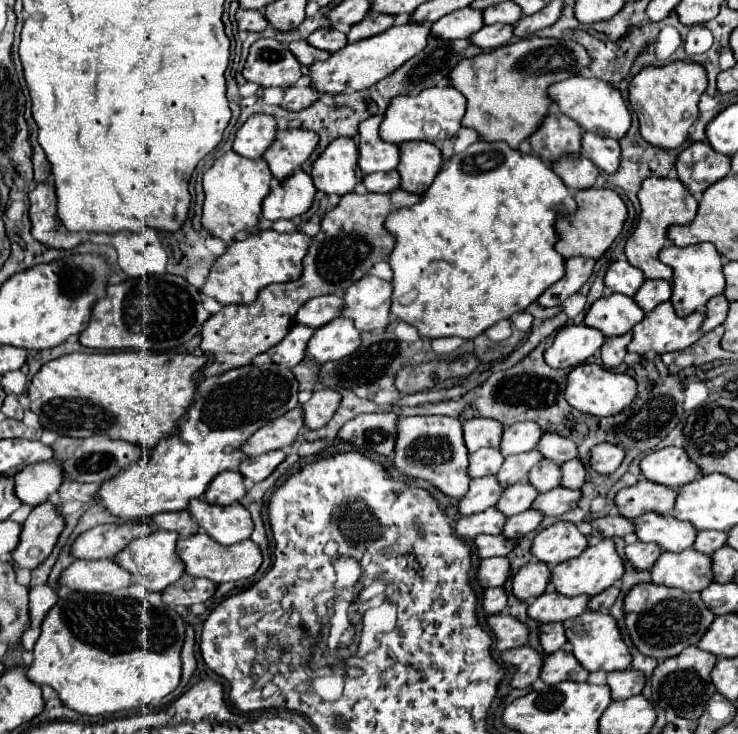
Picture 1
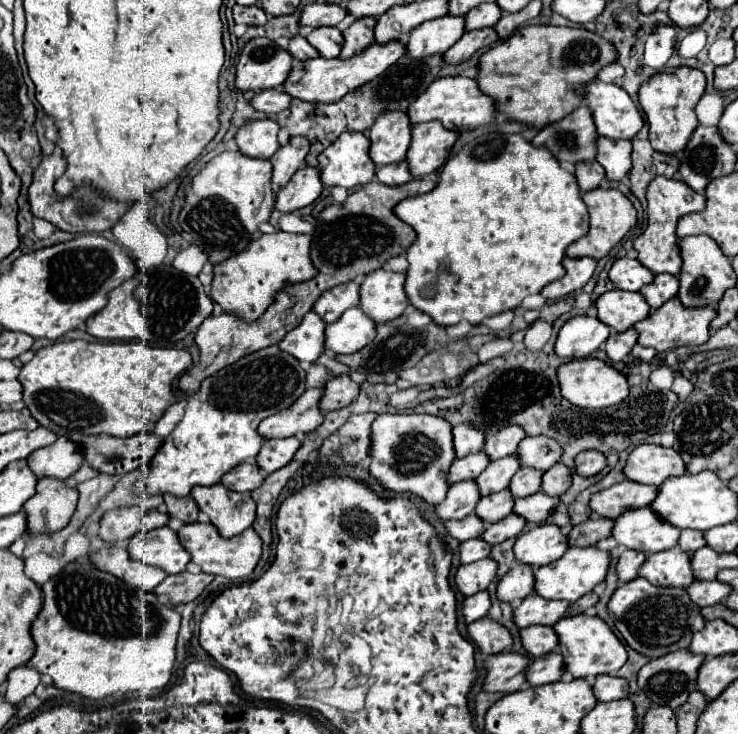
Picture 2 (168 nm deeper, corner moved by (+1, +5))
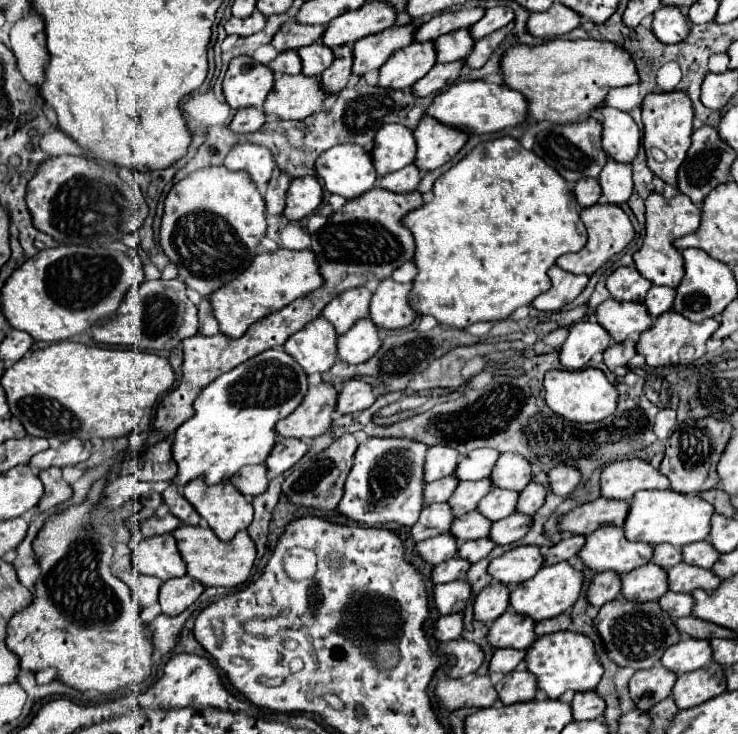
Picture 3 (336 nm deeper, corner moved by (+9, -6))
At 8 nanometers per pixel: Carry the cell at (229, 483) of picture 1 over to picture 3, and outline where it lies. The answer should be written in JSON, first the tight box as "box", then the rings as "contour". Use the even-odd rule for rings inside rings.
{"box":[230,465,268,497],"contour":[[[258,465],[258,467],[242,467],[242,471],[238,471],[238,475],[232,475],[230,483],[244,495],[244,497],[256,497],[260,493],[266,491],[268,487],[268,477],[266,477],[266,467]]]}

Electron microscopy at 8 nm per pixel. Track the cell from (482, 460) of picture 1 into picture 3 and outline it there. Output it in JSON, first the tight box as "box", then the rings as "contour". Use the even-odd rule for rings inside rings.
{"box":[424,475,458,505],"contour":[[[448,475],[448,477],[442,477],[438,481],[432,481],[432,483],[426,483],[426,491],[424,491],[424,499],[426,499],[426,505],[430,503],[440,503],[440,501],[448,501],[450,495],[454,493],[454,489],[458,487],[458,477],[456,475]]]}

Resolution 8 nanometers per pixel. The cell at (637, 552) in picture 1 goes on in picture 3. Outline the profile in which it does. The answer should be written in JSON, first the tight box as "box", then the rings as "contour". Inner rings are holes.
{"box":[588,571,620,607],"contour":[[[602,571],[594,577],[594,581],[588,587],[588,603],[594,607],[602,607],[610,599],[618,597],[620,589],[620,575],[616,571]]]}

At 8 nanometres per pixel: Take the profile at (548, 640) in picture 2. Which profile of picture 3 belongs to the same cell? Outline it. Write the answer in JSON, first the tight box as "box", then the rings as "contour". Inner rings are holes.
{"box":[490,649,526,675],"contour":[[[496,649],[494,657],[490,659],[490,675],[506,675],[512,673],[526,657],[526,651],[518,649]]]}

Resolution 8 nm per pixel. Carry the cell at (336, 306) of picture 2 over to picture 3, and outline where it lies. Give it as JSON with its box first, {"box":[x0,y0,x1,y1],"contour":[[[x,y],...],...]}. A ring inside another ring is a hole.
{"box":[322,287,372,333],"contour":[[[356,287],[356,289],[348,289],[344,293],[340,293],[338,297],[334,297],[324,309],[322,309],[322,317],[334,325],[336,333],[346,333],[352,323],[360,317],[368,315],[368,303],[370,303],[370,295],[372,291],[368,287]]]}

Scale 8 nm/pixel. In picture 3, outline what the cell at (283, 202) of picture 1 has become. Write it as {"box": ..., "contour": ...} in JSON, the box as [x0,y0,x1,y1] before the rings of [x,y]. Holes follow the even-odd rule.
{"box":[282,177,322,221],"contour":[[[316,177],[292,179],[286,193],[286,207],[282,215],[288,221],[300,221],[322,203],[322,185]]]}

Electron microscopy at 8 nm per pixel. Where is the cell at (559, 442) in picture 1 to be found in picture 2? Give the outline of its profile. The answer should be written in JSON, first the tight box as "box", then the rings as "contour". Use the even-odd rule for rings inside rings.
{"box":[518,436,562,472],"contour":[[[528,436],[528,438],[522,438],[518,444],[520,464],[528,468],[546,472],[560,460],[560,456],[562,456],[562,448],[546,436],[534,436],[534,438]]]}

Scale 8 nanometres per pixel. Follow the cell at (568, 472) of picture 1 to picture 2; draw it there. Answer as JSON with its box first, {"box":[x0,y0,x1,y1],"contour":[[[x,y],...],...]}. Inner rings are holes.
{"box":[542,462,572,496],"contour":[[[562,462],[554,464],[542,476],[542,492],[546,492],[548,496],[562,496],[562,492],[566,492],[566,488],[570,488],[570,484],[572,484],[570,470]]]}

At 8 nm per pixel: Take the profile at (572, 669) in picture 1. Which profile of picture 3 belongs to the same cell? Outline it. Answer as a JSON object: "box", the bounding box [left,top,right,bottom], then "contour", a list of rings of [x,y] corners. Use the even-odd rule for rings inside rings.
{"box":[496,667,538,705],"contour":[[[520,667],[520,669],[504,675],[496,683],[496,691],[498,691],[498,697],[504,705],[532,701],[538,691],[538,681],[528,669]]]}

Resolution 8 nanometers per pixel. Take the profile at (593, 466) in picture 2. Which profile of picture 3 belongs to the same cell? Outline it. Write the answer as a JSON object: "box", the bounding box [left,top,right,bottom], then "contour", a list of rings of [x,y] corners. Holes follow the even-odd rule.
{"box":[548,465,582,497],"contour":[[[558,465],[558,467],[550,469],[548,477],[550,477],[550,489],[552,489],[552,493],[562,495],[562,497],[570,495],[578,487],[578,483],[582,479],[580,471],[570,467],[570,465]]]}

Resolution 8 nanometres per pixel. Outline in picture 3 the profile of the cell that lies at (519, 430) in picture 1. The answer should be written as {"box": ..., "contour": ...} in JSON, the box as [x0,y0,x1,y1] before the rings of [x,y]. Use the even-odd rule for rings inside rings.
{"box":[456,447,500,481],"contour":[[[490,447],[486,449],[474,449],[468,455],[464,455],[456,467],[456,477],[460,481],[478,481],[484,479],[492,473],[496,461],[498,461],[500,453],[492,451]]]}

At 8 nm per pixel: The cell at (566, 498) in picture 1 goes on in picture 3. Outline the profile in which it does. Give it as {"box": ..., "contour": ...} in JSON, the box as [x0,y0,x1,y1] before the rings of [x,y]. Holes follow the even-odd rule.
{"box":[490,511,532,545],"contour":[[[516,511],[514,515],[508,515],[506,519],[500,519],[500,521],[492,523],[490,537],[498,545],[506,545],[506,543],[520,541],[530,531],[530,527],[532,527],[532,517]]]}

